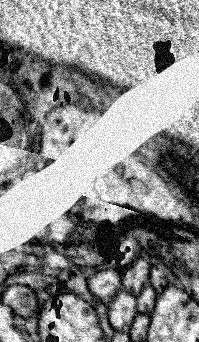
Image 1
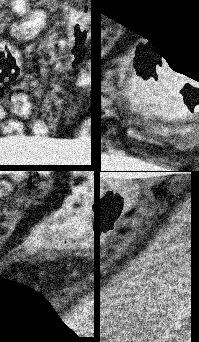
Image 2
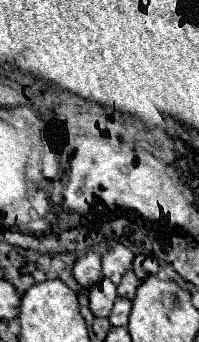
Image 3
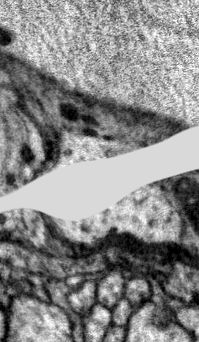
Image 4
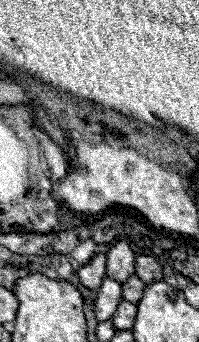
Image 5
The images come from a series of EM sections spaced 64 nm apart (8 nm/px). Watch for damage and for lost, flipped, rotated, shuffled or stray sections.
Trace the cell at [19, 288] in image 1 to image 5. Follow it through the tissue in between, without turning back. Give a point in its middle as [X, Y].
[0, 306]

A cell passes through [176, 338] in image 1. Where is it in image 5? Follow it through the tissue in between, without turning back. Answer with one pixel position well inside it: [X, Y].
[167, 330]

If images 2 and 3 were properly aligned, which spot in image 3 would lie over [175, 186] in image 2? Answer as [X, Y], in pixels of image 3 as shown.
[69, 104]

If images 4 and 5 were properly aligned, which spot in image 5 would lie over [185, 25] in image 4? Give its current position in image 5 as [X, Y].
[189, 19]

